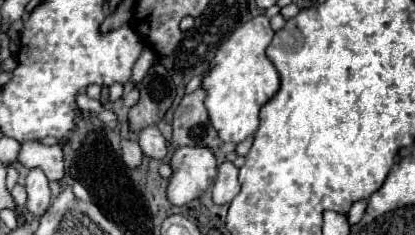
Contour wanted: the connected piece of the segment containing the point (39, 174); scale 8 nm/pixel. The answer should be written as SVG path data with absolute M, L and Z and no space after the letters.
M31 168L27 174L27 210L31 214L45 214L51 206L51 190L49 180L41 168Z

